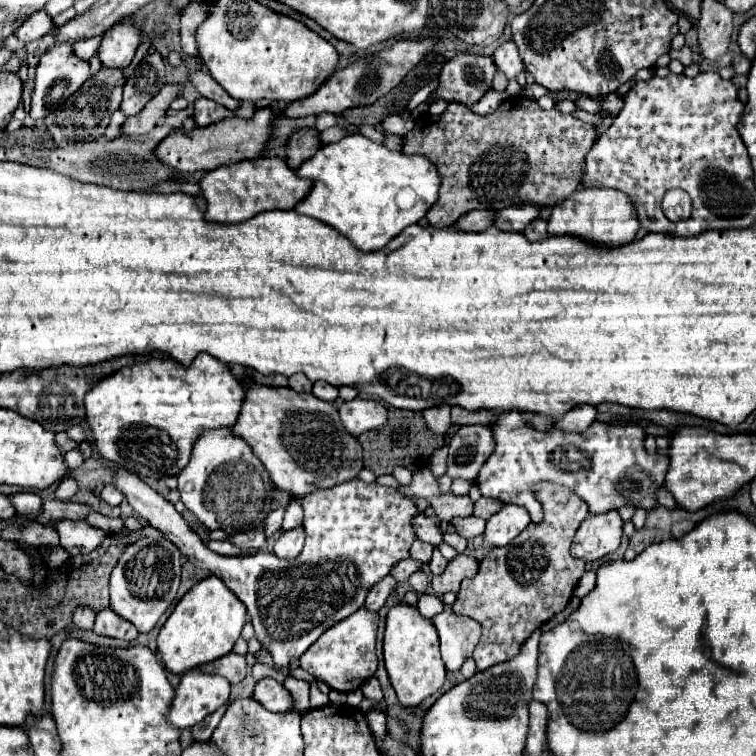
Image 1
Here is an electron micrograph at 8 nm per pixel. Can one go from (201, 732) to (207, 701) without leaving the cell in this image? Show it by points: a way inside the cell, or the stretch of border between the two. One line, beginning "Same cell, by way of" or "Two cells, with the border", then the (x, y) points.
Two cells, with the border (191, 728), (196, 724), (202, 722), (207, 716), (217, 711), (230, 699)

